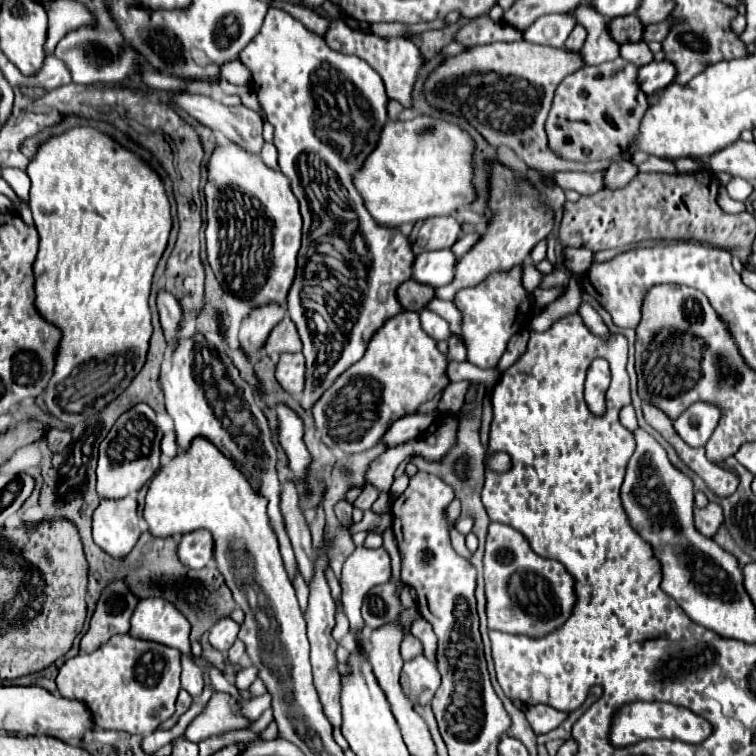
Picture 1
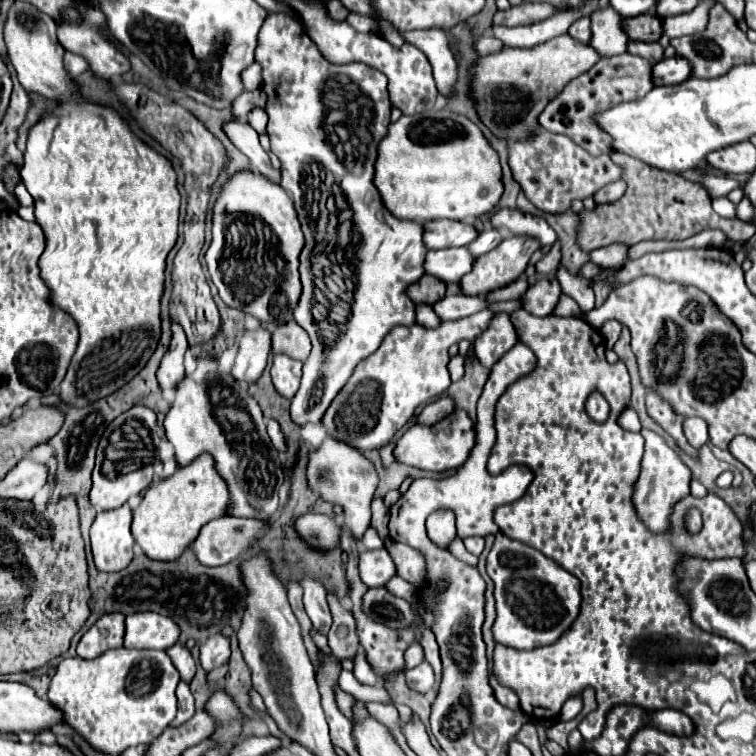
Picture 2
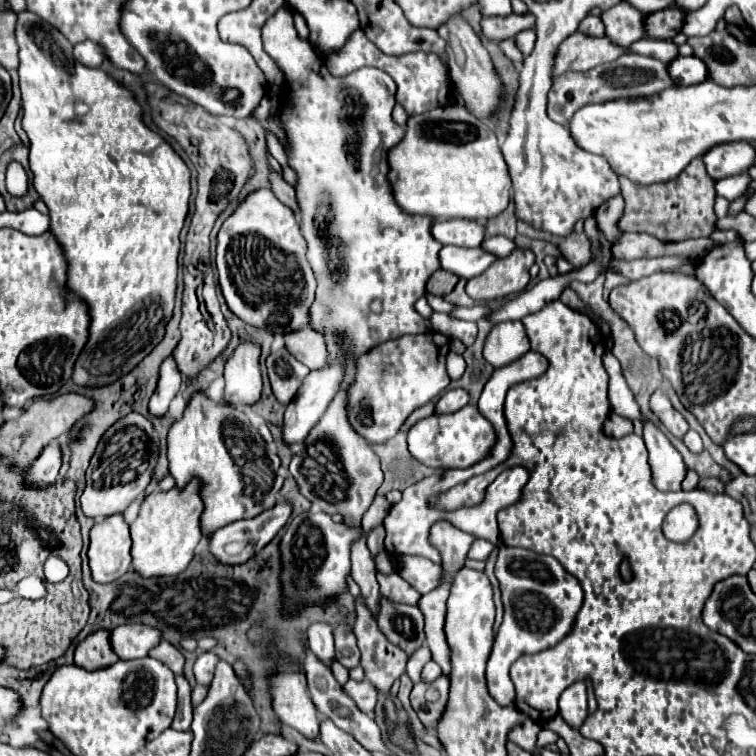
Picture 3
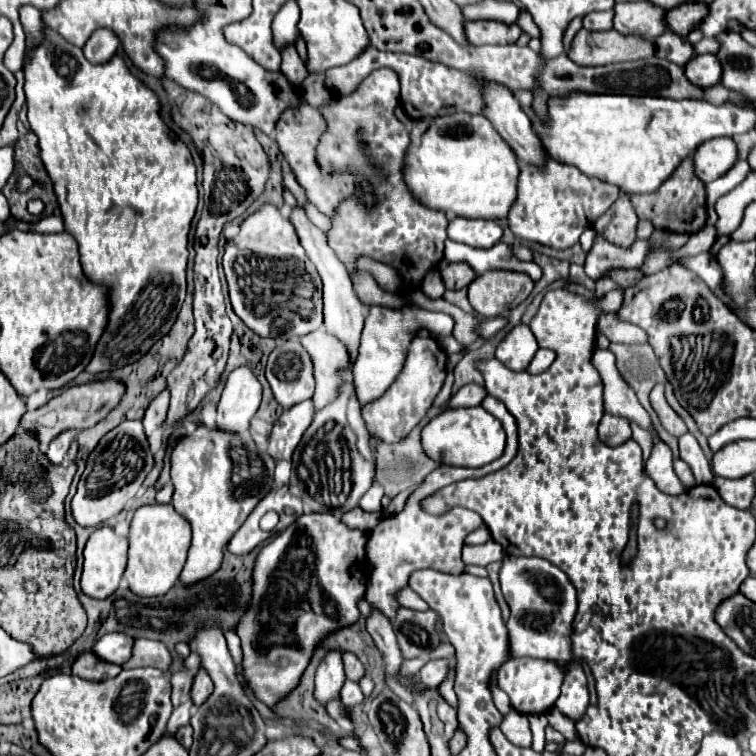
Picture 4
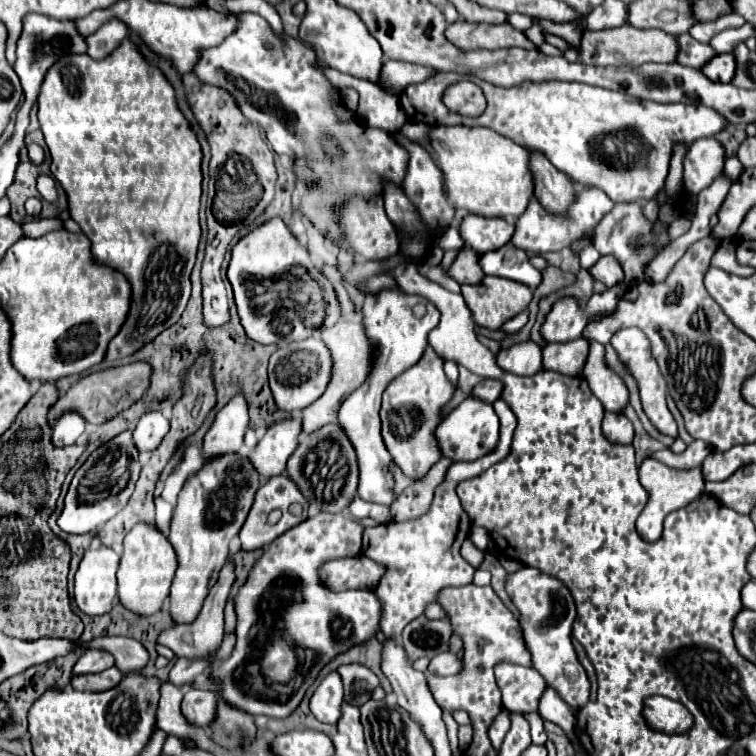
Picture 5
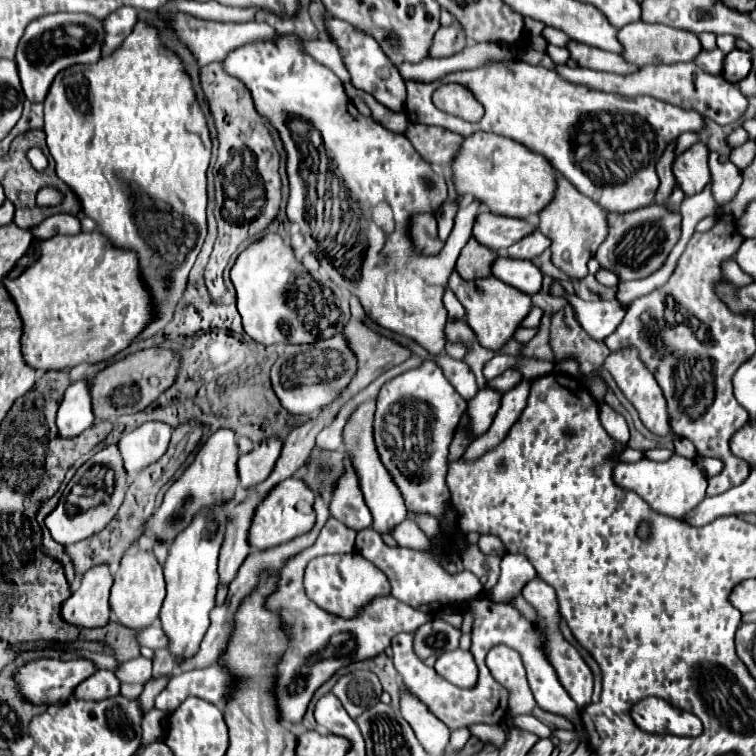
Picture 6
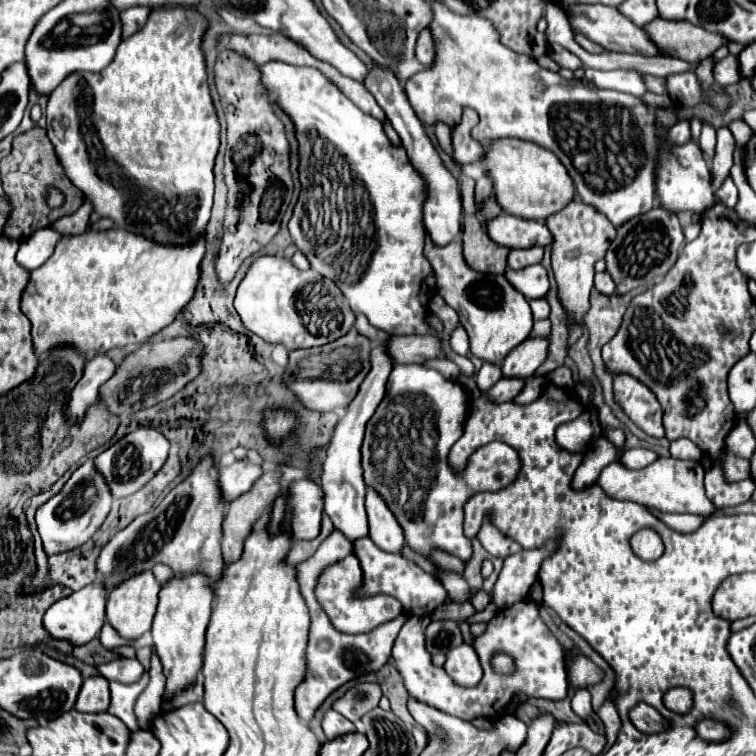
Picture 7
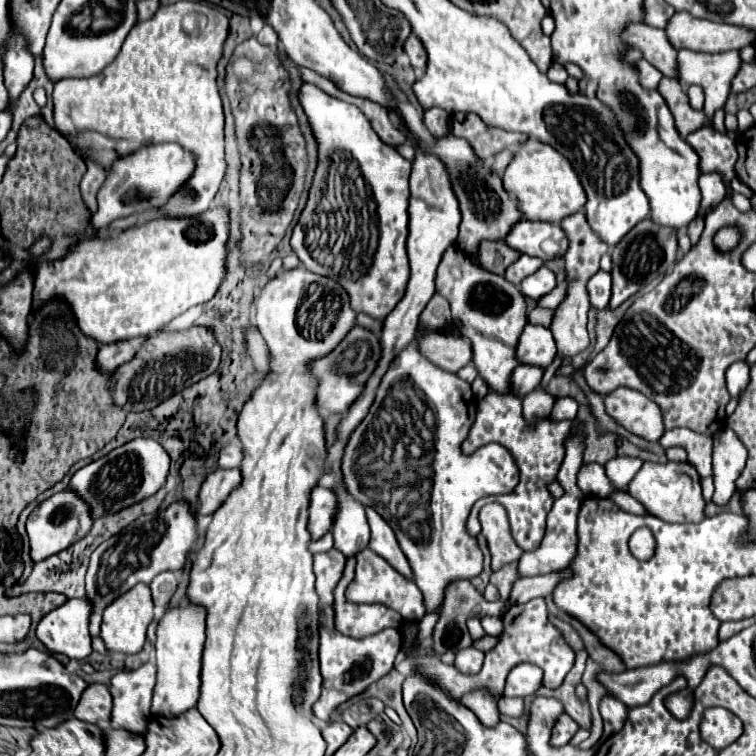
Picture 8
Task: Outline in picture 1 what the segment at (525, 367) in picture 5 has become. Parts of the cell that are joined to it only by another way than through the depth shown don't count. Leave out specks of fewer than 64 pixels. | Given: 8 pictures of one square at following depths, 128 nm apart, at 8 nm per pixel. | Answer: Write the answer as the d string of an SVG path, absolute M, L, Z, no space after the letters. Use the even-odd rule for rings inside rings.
M522 266L506 274L490 274L490 278L482 282L482 286L474 286L474 290L460 290L458 298L454 300L464 316L462 330L468 348L468 362L476 364L478 368L494 368L498 364L512 334L516 334L524 326L522 320L518 322L518 314L524 304L526 304L526 320L532 316L528 292L522 290L520 276L522 276Z

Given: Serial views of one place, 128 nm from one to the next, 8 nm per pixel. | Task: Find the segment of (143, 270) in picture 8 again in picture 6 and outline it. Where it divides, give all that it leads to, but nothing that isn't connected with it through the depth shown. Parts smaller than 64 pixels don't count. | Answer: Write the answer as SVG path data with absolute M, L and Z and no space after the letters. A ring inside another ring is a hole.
M88 232L76 236L54 236L42 242L40 260L16 280L4 280L20 318L24 322L22 354L38 370L74 368L82 362L110 360L128 348L156 318L152 296L142 282L138 256L132 250L114 246L104 234Z

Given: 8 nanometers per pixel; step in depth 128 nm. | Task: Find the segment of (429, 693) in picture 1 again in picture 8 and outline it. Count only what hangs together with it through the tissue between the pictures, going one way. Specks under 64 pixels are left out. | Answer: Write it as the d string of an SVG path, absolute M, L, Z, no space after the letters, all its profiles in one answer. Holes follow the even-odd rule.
M474 646L456 652L456 666L458 666L458 670L462 670L464 674L474 674L474 672L478 672L478 670L482 668L482 662L484 662L484 652L480 652L480 650L474 648Z

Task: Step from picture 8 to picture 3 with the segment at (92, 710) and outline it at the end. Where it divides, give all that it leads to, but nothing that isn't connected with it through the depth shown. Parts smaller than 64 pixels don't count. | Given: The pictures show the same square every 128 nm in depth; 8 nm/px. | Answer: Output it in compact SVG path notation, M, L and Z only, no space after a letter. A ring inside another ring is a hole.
M106 630L94 632L88 638L84 638L74 652L74 664L84 668L84 670L100 670L108 668L114 662L118 662L118 656L110 650L110 640L108 640Z

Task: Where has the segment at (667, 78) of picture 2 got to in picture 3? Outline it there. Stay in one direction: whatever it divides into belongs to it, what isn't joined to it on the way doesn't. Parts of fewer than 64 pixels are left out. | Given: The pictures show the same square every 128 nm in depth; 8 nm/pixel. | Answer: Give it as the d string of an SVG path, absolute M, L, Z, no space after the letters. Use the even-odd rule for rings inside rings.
M678 56L670 66L670 78L674 80L674 84L678 86L692 86L692 84L700 84L708 78L708 68L706 64L696 58L696 56Z

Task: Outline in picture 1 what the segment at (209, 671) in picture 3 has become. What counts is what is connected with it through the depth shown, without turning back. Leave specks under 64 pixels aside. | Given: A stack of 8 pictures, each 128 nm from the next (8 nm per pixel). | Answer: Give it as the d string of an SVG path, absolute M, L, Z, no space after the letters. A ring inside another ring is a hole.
M222 618L214 624L214 628L210 630L210 636L208 636L208 642L214 650L220 650L220 652L228 652L230 646L234 644L236 640L236 634L238 634L240 626L230 620L230 618Z

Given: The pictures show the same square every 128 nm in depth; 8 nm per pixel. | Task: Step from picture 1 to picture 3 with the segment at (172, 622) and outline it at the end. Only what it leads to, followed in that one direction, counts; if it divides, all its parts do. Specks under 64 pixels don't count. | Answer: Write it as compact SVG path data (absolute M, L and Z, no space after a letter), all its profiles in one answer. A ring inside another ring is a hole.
M126 624L110 632L110 646L120 660L134 660L148 654L152 646L160 642L160 634L154 628Z

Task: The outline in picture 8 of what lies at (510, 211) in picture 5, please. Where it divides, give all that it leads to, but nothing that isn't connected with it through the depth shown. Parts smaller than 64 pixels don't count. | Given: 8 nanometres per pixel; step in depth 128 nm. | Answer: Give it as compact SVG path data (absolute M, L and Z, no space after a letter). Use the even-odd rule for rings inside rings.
M530 138L524 144L520 144L504 172L504 186L518 198L522 212L530 220L560 224L562 218L584 210L586 204L586 192L570 160L564 158L558 150L554 150L550 144L544 144L536 138Z

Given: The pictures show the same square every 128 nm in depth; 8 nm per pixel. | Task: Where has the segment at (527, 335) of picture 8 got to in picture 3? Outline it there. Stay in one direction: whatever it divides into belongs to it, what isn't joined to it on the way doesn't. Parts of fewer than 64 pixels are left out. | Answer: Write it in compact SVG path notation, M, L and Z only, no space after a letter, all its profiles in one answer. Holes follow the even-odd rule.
M456 388L456 390L450 390L446 392L438 404L436 404L436 414L448 414L448 412L456 412L460 408L464 408L466 404L470 402L470 394L464 390L464 388Z

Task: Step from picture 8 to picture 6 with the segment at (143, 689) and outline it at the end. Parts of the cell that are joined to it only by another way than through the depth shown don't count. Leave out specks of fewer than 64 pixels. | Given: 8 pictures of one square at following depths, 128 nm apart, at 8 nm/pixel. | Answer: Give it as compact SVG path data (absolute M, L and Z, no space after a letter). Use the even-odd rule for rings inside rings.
M122 684L120 686L120 696L124 696L126 700L134 700L134 698L140 696L142 688L144 688L142 684Z

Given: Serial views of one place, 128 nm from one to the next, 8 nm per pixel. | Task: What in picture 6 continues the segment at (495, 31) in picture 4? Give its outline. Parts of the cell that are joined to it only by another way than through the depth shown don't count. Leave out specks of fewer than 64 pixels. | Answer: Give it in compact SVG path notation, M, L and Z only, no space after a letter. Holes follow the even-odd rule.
M450 24L446 28L440 28L430 46L430 58L444 58L460 52L466 46L466 36L464 30L458 24Z

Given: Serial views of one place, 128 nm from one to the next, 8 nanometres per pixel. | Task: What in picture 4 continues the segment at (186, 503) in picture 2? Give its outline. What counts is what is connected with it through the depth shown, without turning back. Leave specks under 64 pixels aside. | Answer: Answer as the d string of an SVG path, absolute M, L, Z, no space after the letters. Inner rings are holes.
M170 504L142 506L134 512L128 542L128 566L124 570L124 578L130 592L142 598L156 598L166 594L166 590L178 582L178 574L186 562L186 550L190 546L190 526L186 526L186 520L178 518Z

